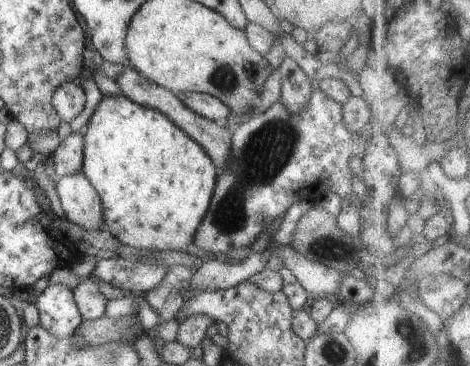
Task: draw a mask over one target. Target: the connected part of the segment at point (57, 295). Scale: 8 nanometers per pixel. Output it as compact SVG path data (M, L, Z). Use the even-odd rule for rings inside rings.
M62 284L49 285L42 294L36 298L34 305L36 305L40 313L39 326L46 328L49 334L58 336L58 338L71 336L83 322L80 310L78 310L78 306L76 305L76 300L74 300L74 292L72 292L68 286L62 286Z

